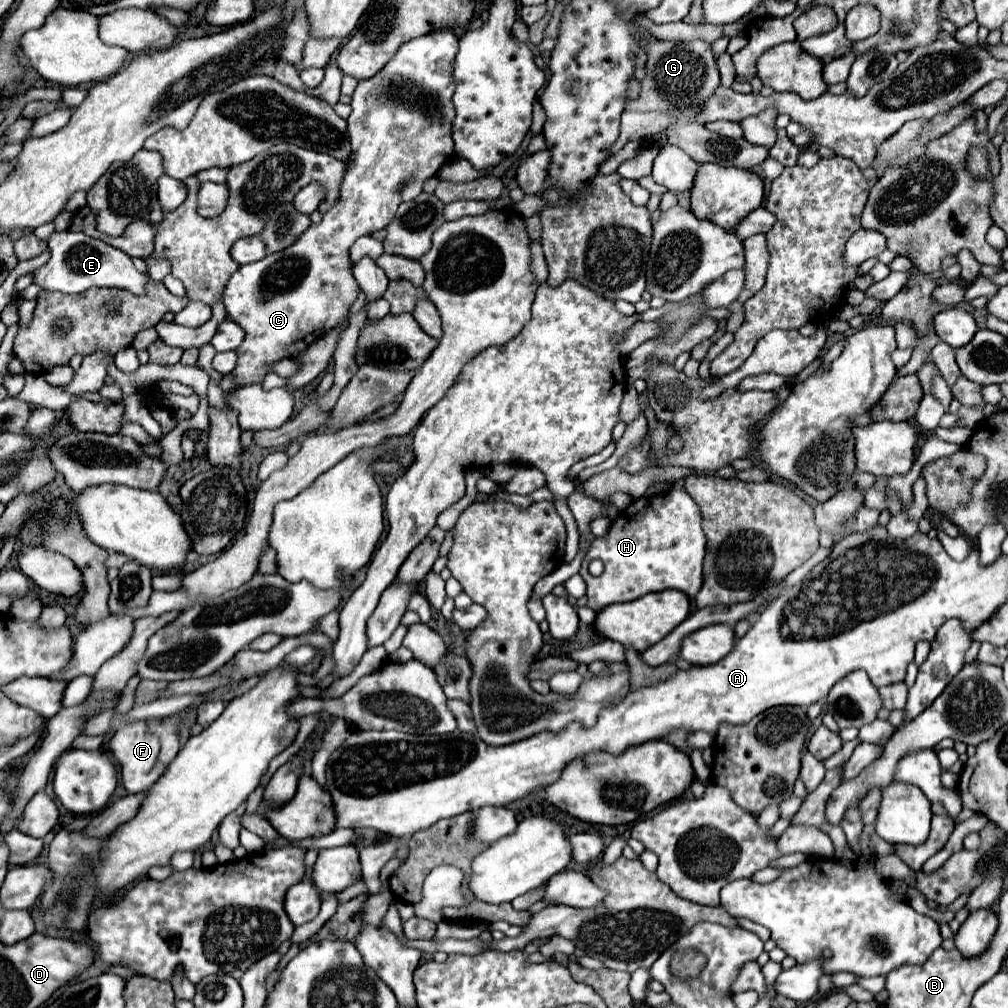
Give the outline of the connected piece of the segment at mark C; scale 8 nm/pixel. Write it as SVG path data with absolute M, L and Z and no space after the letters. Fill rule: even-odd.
M433 31L423 37L411 39L409 43L403 43L403 47L397 49L393 59L375 77L359 81L351 101L353 111L347 119L351 157L347 161L345 177L341 183L339 201L323 215L323 221L319 225L311 225L291 247L267 255L257 263L241 265L227 281L223 293L225 309L233 321L239 323L241 317L239 325L245 331L245 339L237 349L237 367L233 371L237 387L261 381L275 361L295 357L309 343L313 343L345 319L351 303L359 295L359 285L351 271L349 247L355 243L355 239L363 235L373 235L375 231L389 225L395 217L399 203L415 199L421 193L423 183L433 177L447 159L451 159L451 121L455 117L455 109L451 103L451 95L455 91L455 53L457 37L451 31Z

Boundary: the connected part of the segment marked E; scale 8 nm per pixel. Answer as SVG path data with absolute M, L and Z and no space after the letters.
M53 231L49 235L49 253L51 259L33 271L33 283L43 287L45 291L59 291L59 293L83 293L89 287L107 287L107 289L125 289L133 295L145 295L147 275L137 271L131 257L99 239L93 239L85 233L73 231Z

